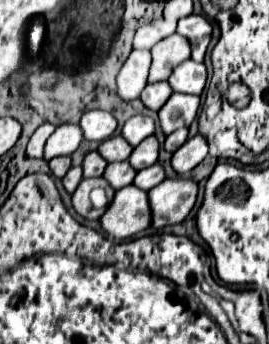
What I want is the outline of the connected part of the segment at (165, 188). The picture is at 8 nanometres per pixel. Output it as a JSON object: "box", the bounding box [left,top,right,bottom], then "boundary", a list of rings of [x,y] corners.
{"box":[148,178,198,228],"boundary":[[[166,178],[148,192],[152,208],[152,228],[180,224],[196,204],[198,182],[192,178]]]}

